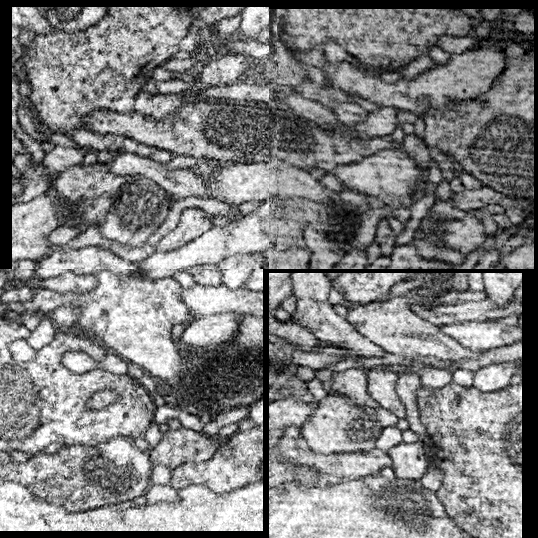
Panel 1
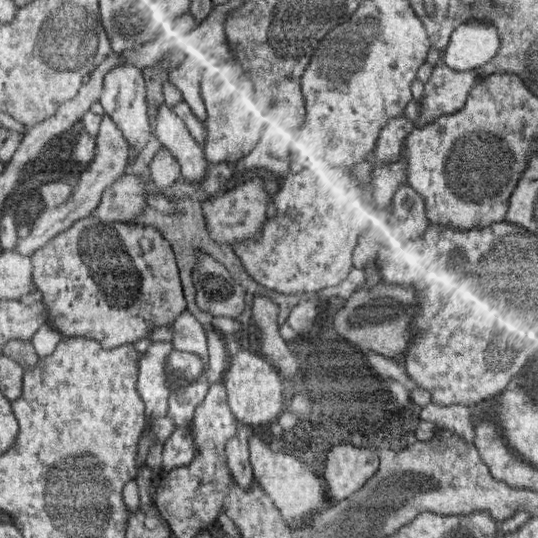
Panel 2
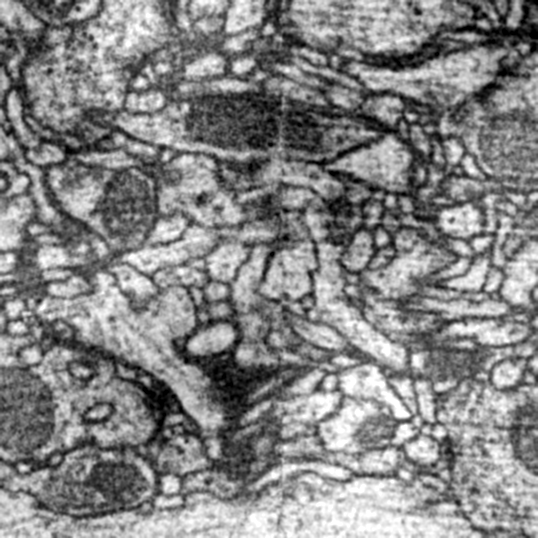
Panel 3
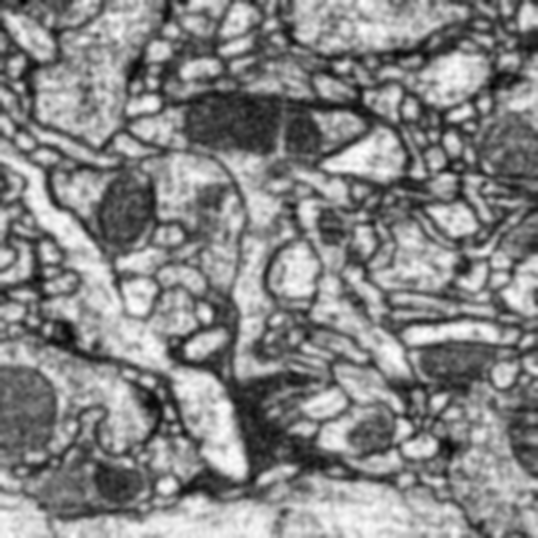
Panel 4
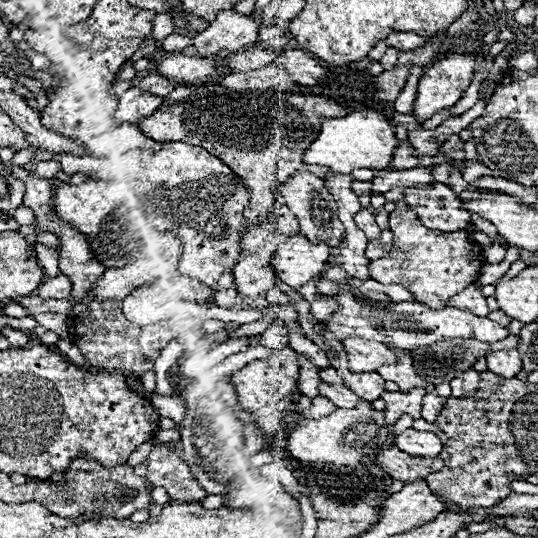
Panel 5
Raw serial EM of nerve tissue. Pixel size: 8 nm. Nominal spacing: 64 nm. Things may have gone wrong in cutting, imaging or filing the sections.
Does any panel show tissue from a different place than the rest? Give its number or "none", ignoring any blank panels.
2

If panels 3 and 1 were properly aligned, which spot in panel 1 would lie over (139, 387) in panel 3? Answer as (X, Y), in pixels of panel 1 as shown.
(132, 380)

